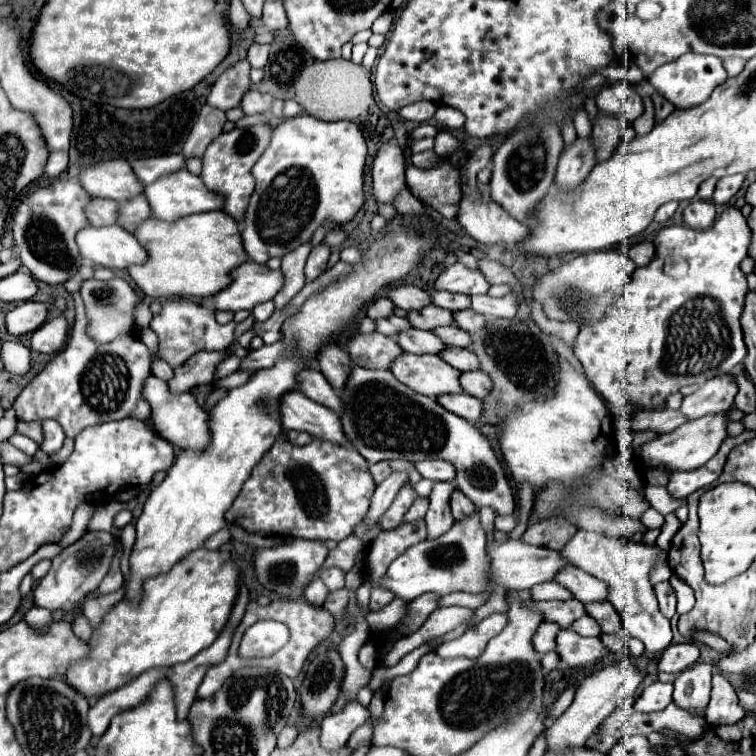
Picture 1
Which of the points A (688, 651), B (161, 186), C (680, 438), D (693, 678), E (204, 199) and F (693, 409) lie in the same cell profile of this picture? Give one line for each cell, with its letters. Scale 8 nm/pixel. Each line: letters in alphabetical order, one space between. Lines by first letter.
A
B E
C
D
F

